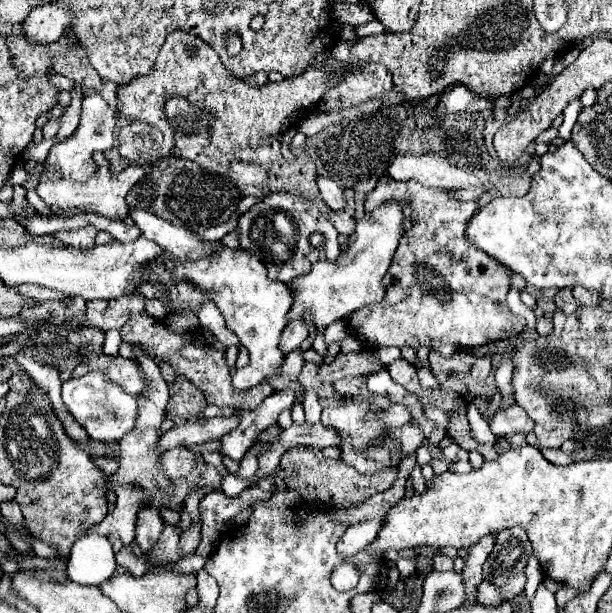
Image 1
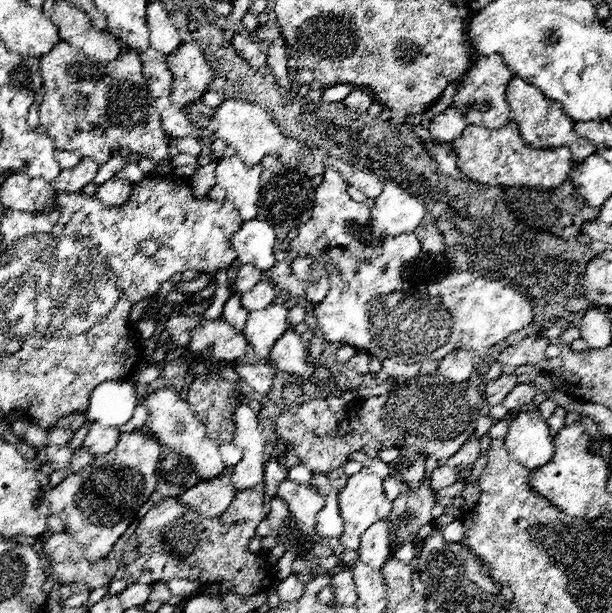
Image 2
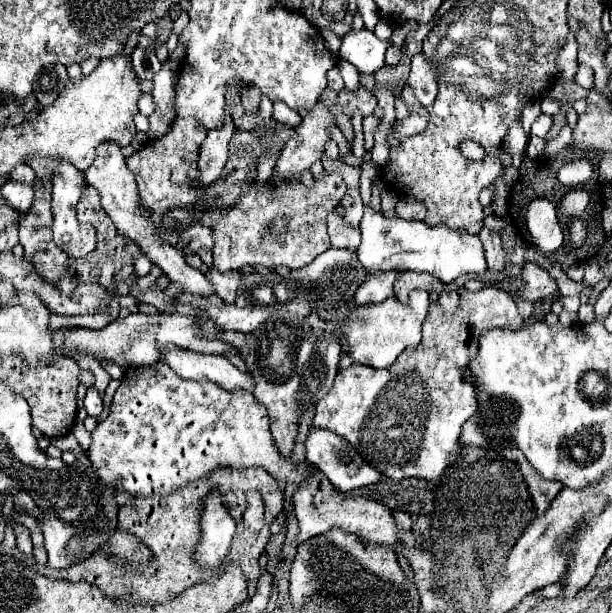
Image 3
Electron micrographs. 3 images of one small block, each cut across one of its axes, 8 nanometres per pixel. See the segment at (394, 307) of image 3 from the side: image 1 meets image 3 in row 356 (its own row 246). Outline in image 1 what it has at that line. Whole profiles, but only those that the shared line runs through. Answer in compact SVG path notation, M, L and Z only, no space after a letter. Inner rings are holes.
M378 206L372 214L368 216L362 216L356 220L356 242L352 244L352 248L342 254L336 262L316 262L312 266L312 270L304 276L298 276L294 278L288 286L292 290L292 308L288 312L288 322L294 322L294 320L304 320L304 312L308 310L310 316L312 316L312 322L316 328L326 328L328 324L352 314L354 310L360 310L364 306L372 306L372 304L378 304L382 298L384 298L384 286L382 286L382 278L384 274L388 272L390 264L392 264L392 256L398 248L398 242L404 234L404 226L402 226L402 210L400 206Z

